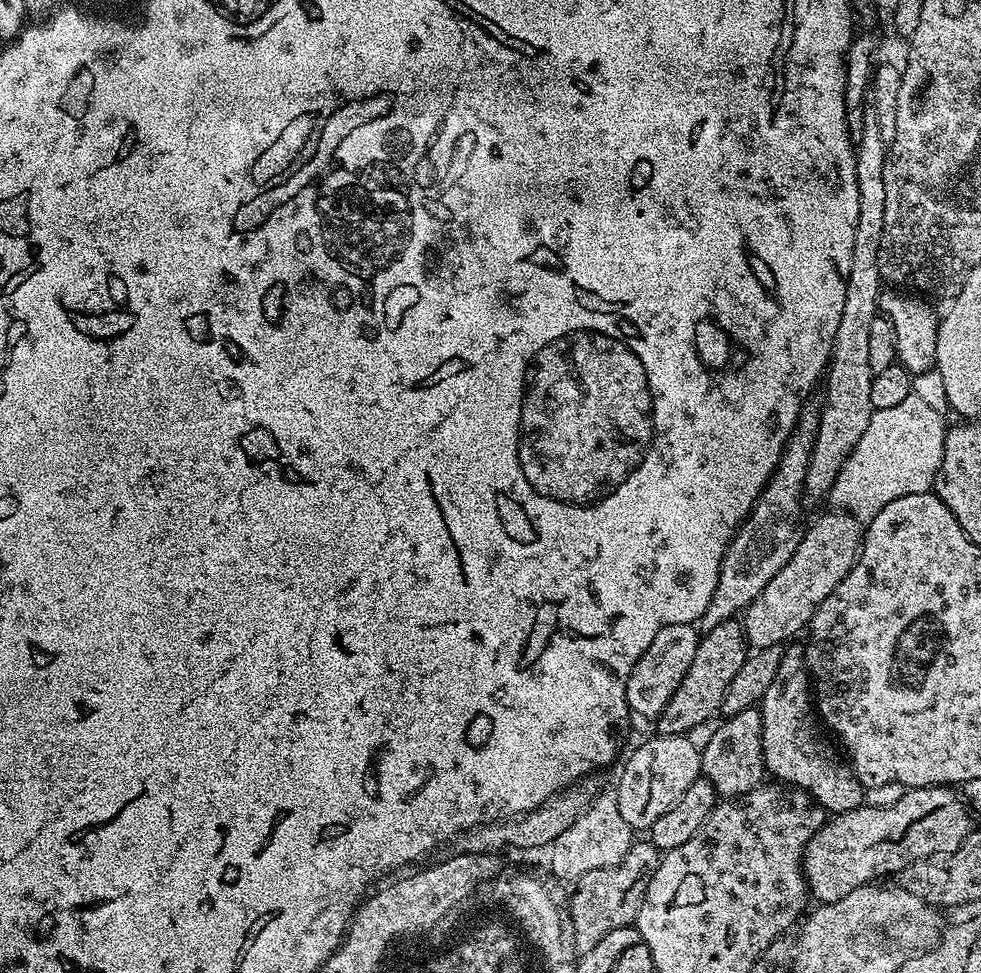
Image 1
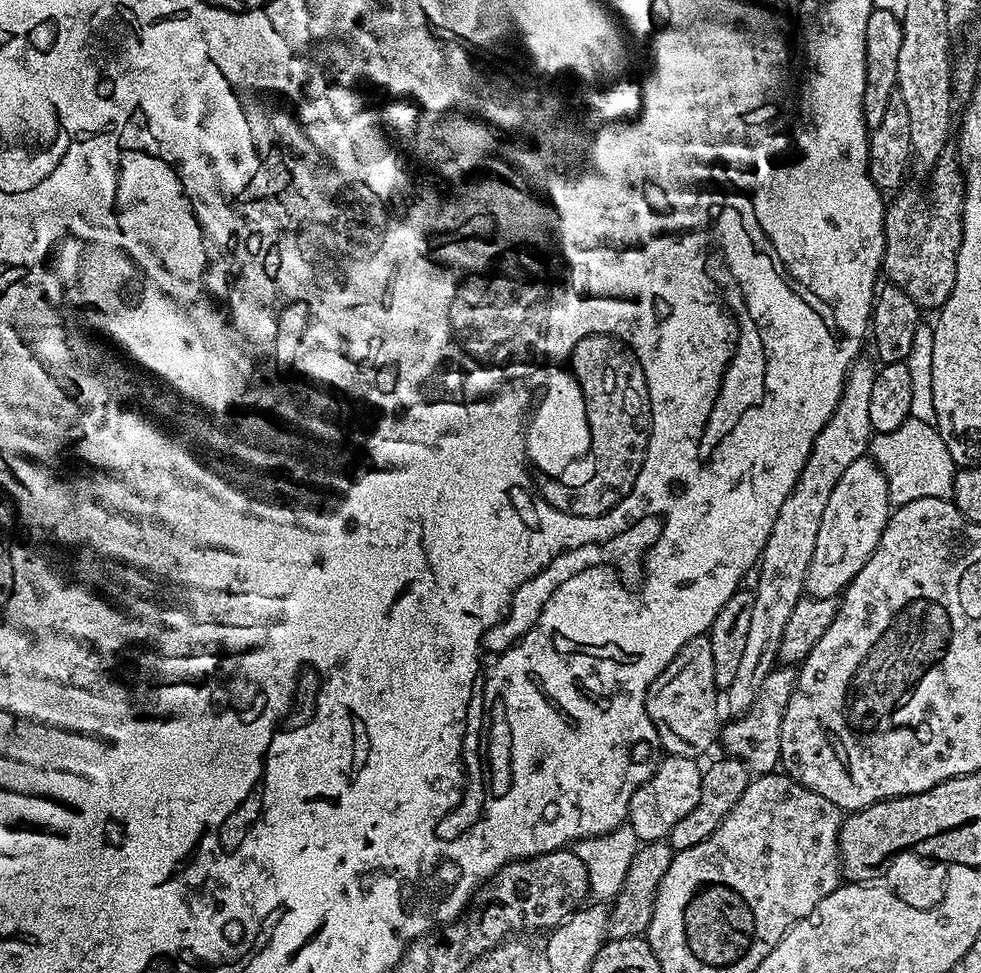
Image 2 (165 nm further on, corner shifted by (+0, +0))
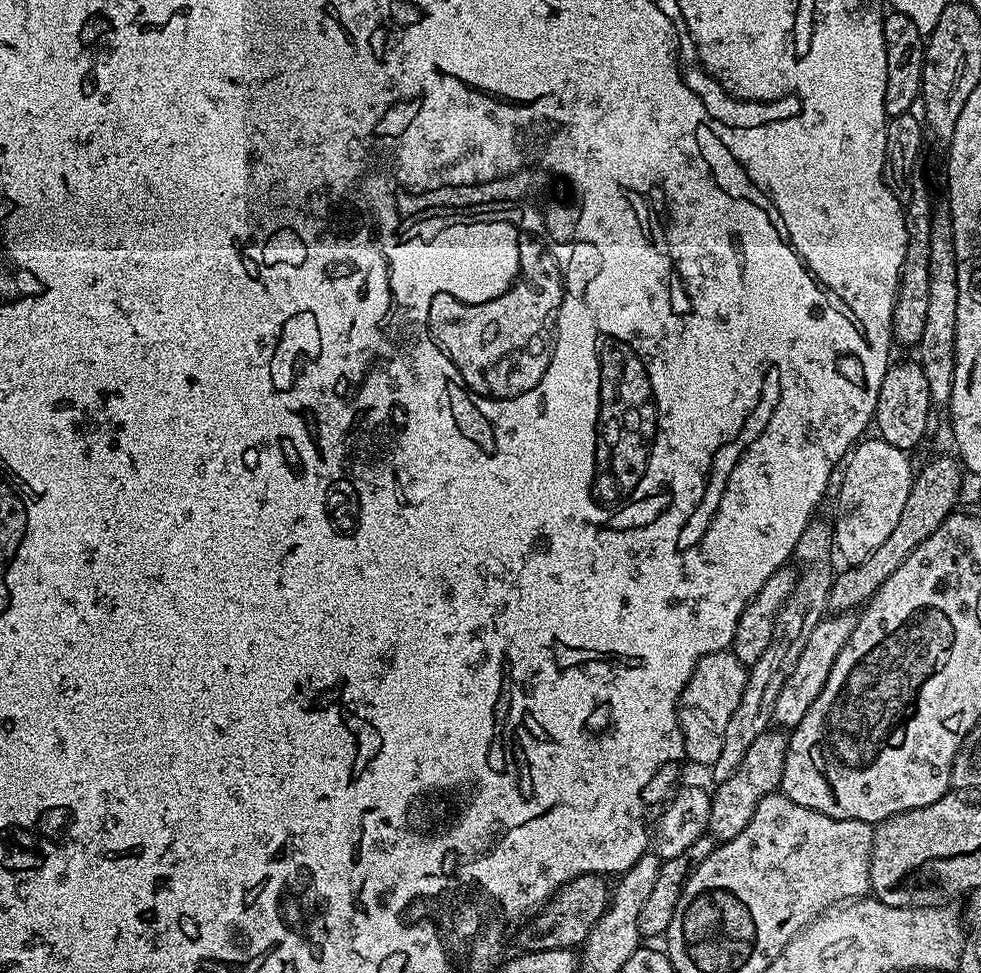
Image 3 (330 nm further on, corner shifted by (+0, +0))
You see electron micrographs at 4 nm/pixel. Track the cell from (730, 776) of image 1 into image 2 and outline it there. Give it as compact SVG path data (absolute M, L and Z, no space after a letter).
M777 666L770 674L766 674L766 682L762 690L758 690L758 698L750 706L750 710L739 713L732 721L725 723L720 729L719 743L733 760L741 760L748 767L749 773L763 774L774 772L781 767L780 747L782 746L782 718L786 714L786 706L790 702L790 694L798 683L798 672L792 666Z

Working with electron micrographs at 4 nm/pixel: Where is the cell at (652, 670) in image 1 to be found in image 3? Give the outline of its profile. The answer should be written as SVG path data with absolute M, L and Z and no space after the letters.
M730 650L706 654L706 658L696 663L695 670L690 674L690 682L686 682L680 702L676 705L676 717L684 735L684 755L689 761L692 759L694 763L704 766L718 762L718 754L722 754L722 742L726 739L726 726L730 723L734 710L738 710L742 702L747 681L748 668L742 662L738 662L738 658Z

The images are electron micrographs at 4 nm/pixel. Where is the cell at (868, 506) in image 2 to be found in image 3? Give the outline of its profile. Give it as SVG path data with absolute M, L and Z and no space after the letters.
M864 438L853 447L846 463L843 465L844 481L840 484L840 513L834 520L834 548L849 565L855 566L894 531L898 526L898 517L906 506L906 498L910 498L914 464L908 461L909 453L898 446L890 446L890 442L879 438Z

